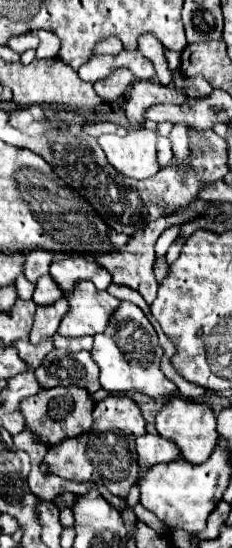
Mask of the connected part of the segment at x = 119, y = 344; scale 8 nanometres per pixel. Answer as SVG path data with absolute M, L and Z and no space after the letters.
M120 301L120 307L108 319L106 331L100 335L94 335L92 359L100 367L102 389L110 393L138 391L148 397L170 397L176 391L176 385L168 381L166 375L158 367L162 359L158 335L152 323L148 321L148 317L134 303Z

